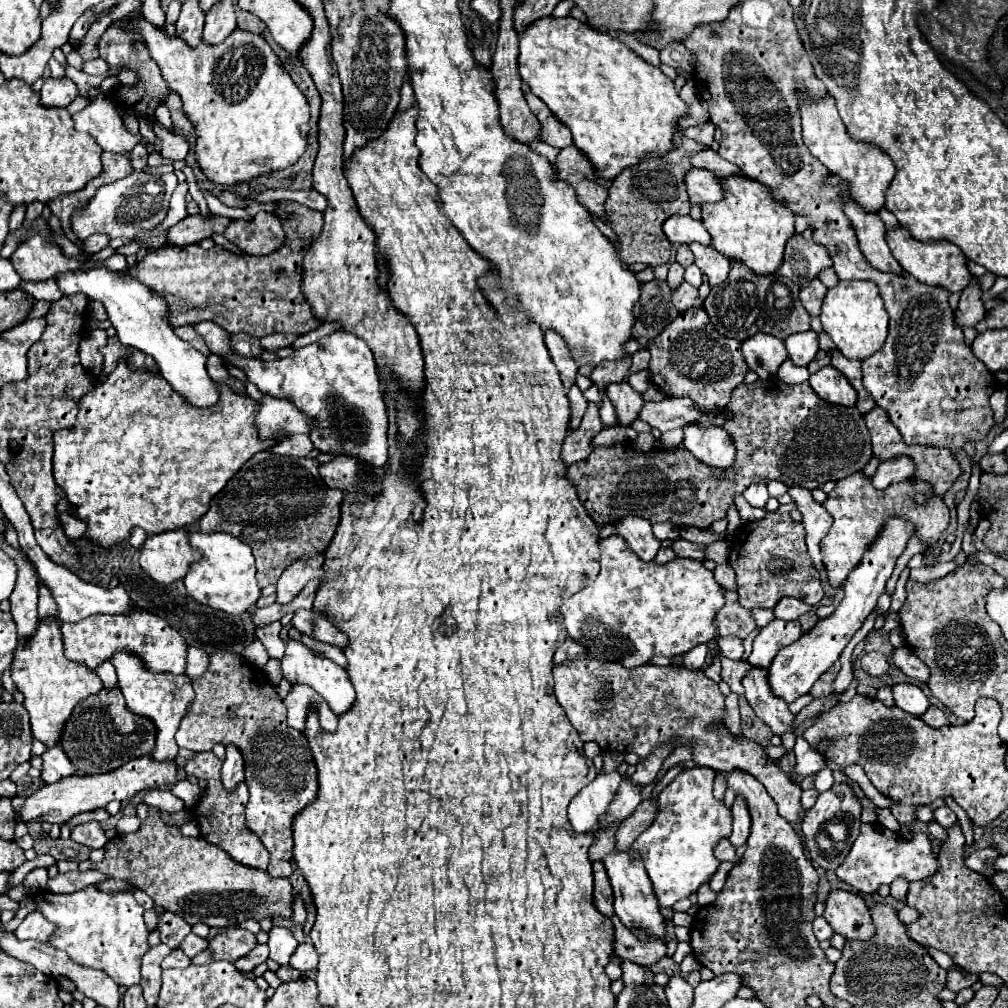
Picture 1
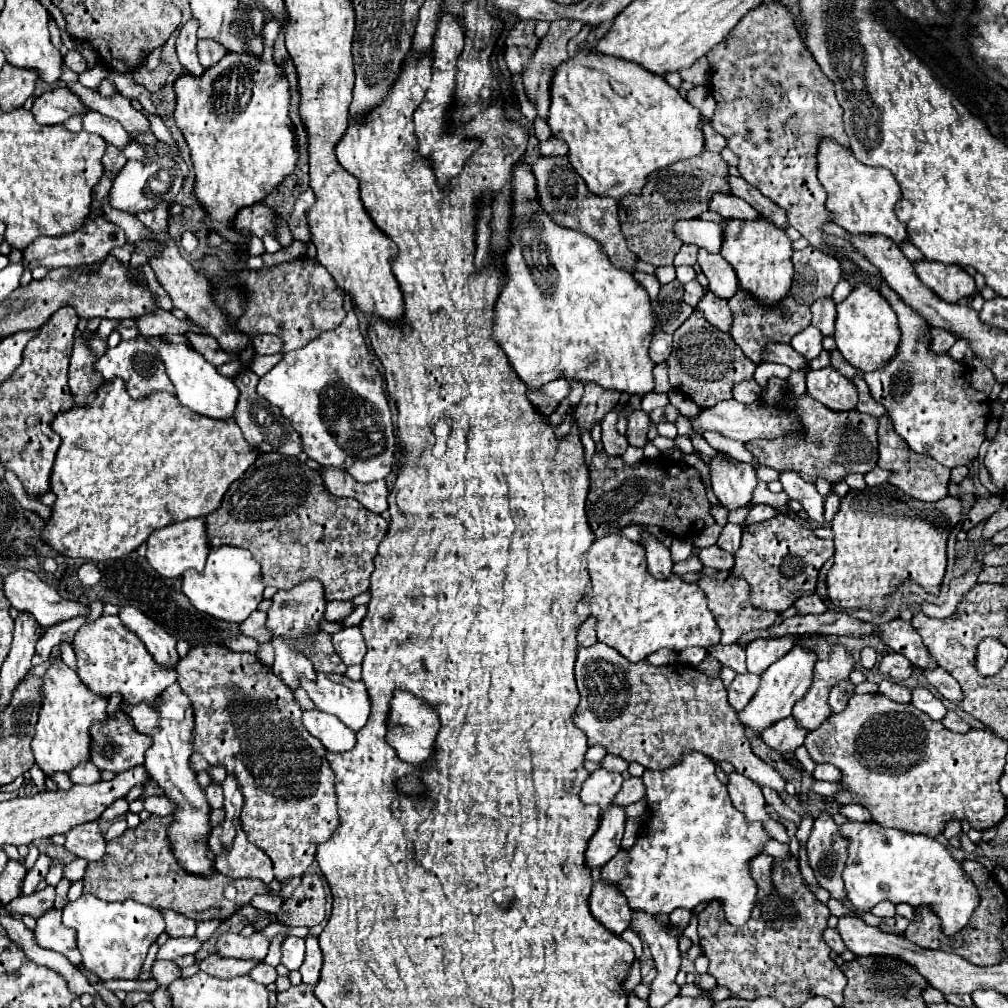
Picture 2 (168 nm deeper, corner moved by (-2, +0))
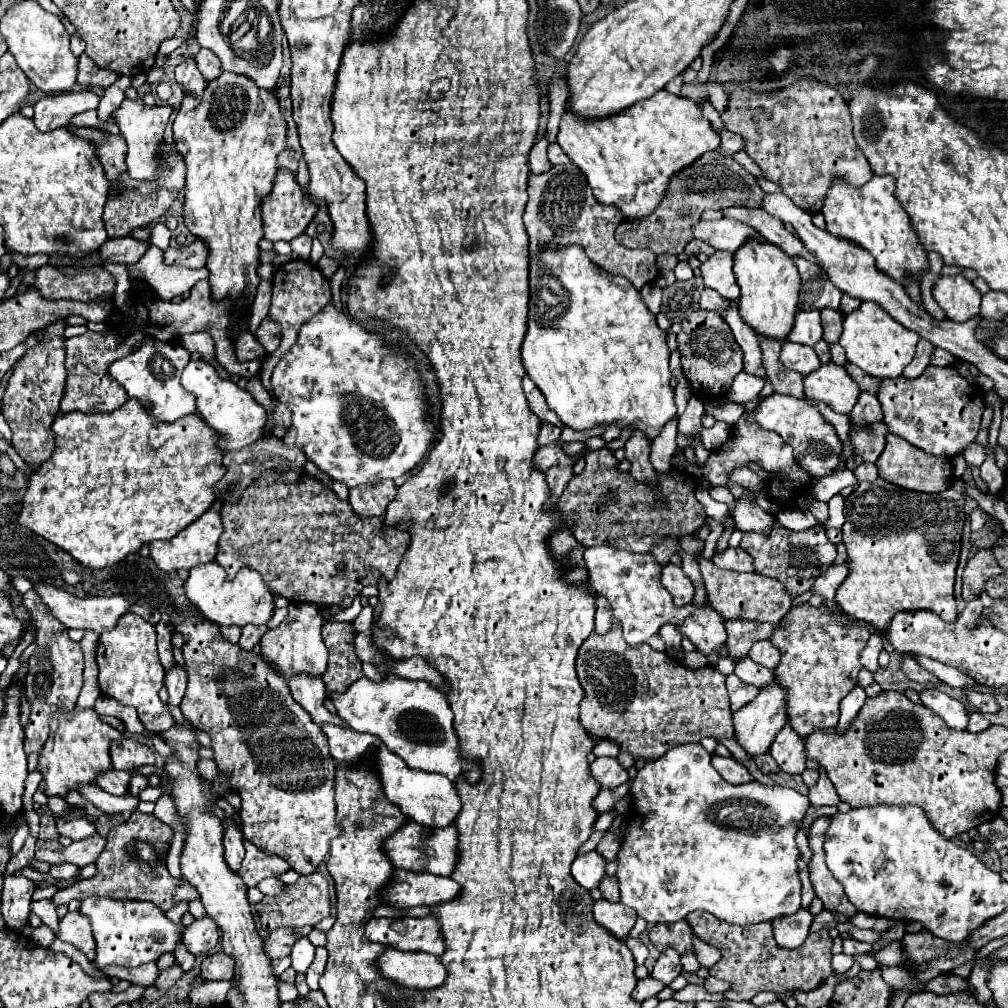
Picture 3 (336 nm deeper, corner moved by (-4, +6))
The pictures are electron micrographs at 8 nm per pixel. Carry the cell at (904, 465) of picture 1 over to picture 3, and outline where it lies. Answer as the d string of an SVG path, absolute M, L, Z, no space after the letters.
M862 463L860 467L854 469L854 475L856 475L856 481L874 481L878 479L878 469L874 463Z

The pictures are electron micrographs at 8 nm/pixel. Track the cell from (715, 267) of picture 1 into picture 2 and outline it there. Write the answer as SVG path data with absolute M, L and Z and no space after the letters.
M700 249L698 263L702 267L702 273L708 277L708 283L710 283L708 291L712 291L722 299L728 299L730 295L734 295L734 291L738 289L736 273L730 267L730 263L722 259L722 255L714 255L714 253L708 253L706 249Z

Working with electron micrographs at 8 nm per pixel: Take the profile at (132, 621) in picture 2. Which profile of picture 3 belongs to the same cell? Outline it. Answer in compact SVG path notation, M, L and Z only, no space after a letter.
M174 667L166 671L166 687L168 687L168 705L180 705L186 691L186 671L182 667Z

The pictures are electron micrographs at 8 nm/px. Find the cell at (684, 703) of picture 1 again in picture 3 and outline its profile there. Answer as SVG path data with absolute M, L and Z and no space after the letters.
M612 617L612 627L606 635L592 633L582 643L576 659L576 673L586 693L580 703L580 723L584 729L602 739L618 741L622 751L632 753L636 759L660 759L668 749L684 743L698 743L702 737L734 739L732 711L724 685L726 677L712 667L688 669L666 653L654 651L648 643L630 647L622 637L616 617Z

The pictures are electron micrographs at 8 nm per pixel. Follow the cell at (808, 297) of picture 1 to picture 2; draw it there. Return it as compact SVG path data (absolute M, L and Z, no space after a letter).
M824 297L818 299L810 305L812 311L812 325L818 327L822 331L822 335L832 335L834 331L834 311L836 311L836 303L832 297Z

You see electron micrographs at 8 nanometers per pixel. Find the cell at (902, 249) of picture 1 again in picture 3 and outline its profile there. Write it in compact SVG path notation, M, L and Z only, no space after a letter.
M962 275L940 277L934 283L934 299L950 321L968 321L980 313L980 293Z

